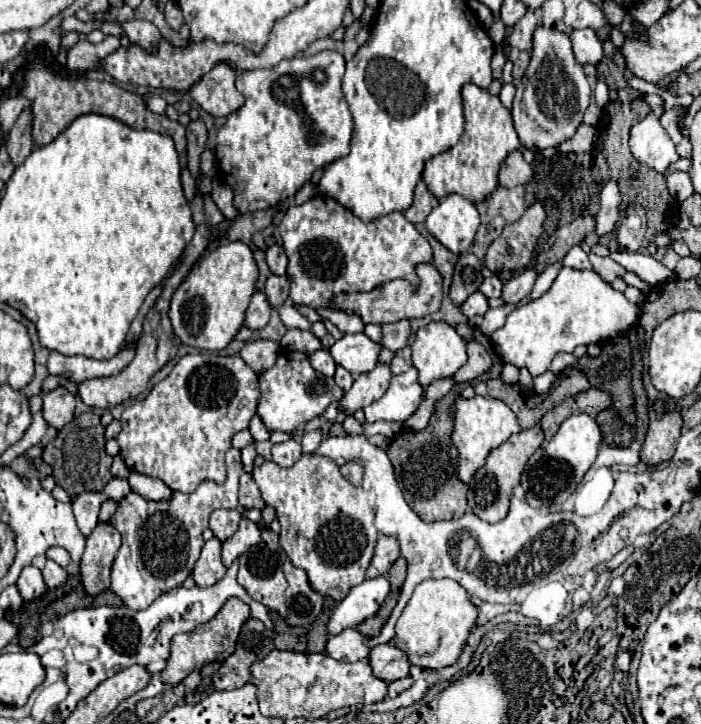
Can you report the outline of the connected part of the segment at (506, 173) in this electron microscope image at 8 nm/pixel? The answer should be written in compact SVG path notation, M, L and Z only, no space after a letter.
M513 151L499 169L499 185L507 189L525 185L531 177L533 177L533 167L523 159L521 151Z

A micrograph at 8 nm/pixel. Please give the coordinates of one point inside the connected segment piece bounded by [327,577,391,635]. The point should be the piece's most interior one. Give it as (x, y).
(364, 601)

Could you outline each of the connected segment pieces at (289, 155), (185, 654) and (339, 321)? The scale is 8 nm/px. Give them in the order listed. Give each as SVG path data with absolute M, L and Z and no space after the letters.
M321 51L313 57L303 57L303 55L295 55L293 59L285 59L281 61L279 65L275 67L269 67L269 69L253 69L253 71L243 71L237 75L237 89L245 95L245 103L233 111L229 117L227 117L227 123L219 129L219 135L217 135L217 147L215 147L215 155L219 159L219 167L221 167L221 173L223 173L223 179L225 183L233 189L233 207L239 211L239 213L251 213L251 211L261 211L261 209L269 209L273 205L277 205L279 201L283 199L289 199L293 197L309 179L311 175L317 171L317 169L323 169L327 167L329 163L333 163L335 159L341 159L349 153L349 141L351 141L351 135L353 135L353 115L349 111L349 105L343 97L343 91L341 91L341 81L343 81L343 73L345 73L345 59L337 53L337 51Z
M231 597L223 609L207 623L199 625L197 629L193 629L191 633L181 633L175 635L171 641L171 657L167 661L167 667L161 673L161 679L165 685L177 685L181 683L191 671L199 671L203 665L211 663L211 661L225 661L233 651L235 651L235 643L239 637L239 631L243 627L243 623L249 619L251 609L247 603L243 603L237 597Z
M319 309L319 315L323 319L329 319L343 335L351 335L351 333L361 333L363 331L363 321L357 317L357 315L347 315L347 313L341 313L341 311L333 311L333 309Z

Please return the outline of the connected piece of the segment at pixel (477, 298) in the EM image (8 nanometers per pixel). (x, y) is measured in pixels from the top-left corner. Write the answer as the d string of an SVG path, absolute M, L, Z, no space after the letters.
M479 291L473 293L461 307L461 311L467 315L467 317L473 317L473 315L485 315L489 309L489 303L487 303L487 297L481 295Z

